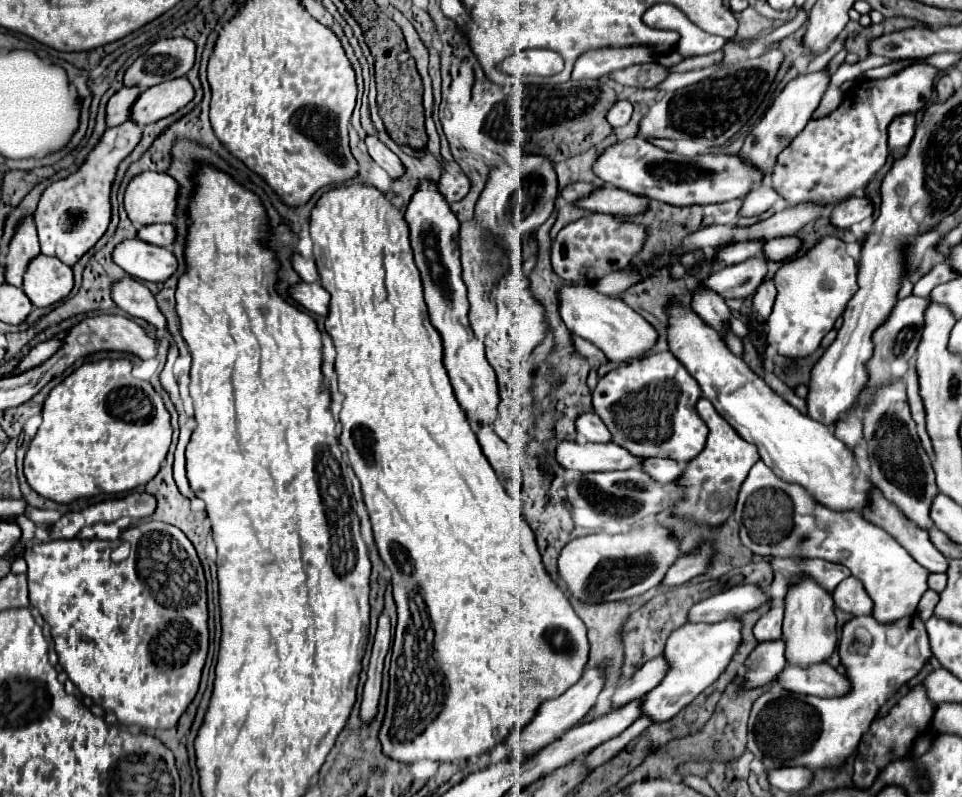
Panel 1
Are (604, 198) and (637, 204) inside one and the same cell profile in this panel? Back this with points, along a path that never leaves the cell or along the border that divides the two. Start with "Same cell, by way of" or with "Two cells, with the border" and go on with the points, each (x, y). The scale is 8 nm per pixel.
Same cell, by way of (620, 205)

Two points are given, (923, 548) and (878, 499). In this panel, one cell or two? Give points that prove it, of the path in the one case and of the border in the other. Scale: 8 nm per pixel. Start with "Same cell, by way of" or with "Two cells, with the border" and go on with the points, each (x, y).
Same cell, by way of (897, 524)

